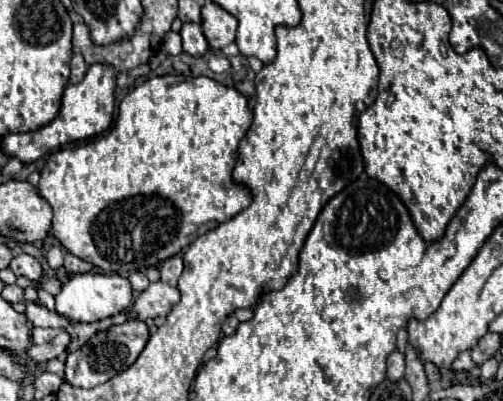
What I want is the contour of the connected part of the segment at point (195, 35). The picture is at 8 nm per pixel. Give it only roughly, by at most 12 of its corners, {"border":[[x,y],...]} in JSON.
{"border":[[184,23],[180,35],[186,53],[196,57],[208,51],[198,23]]}

